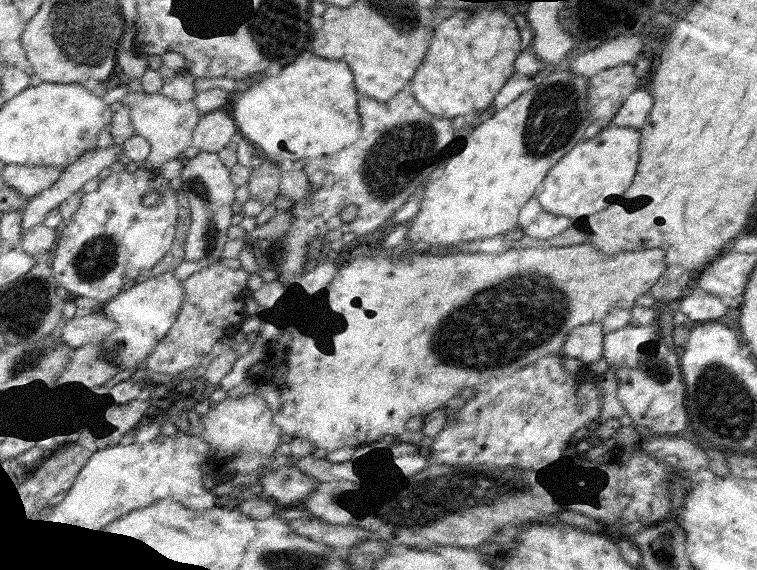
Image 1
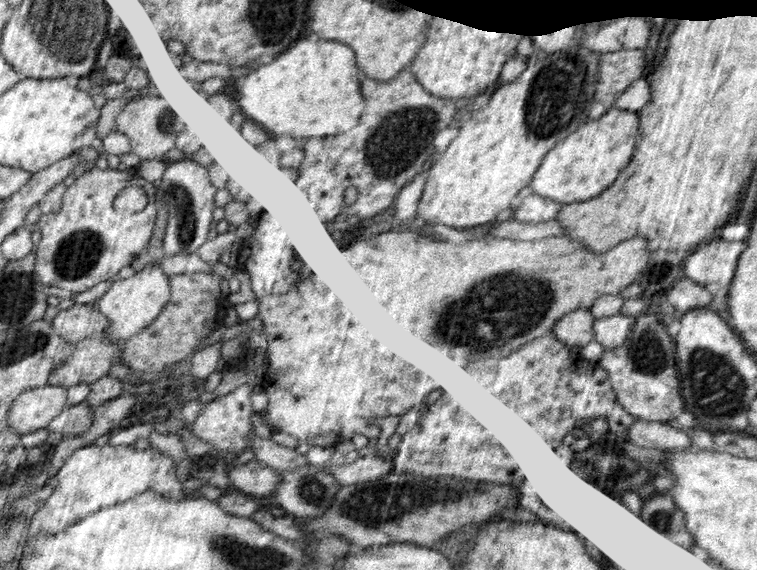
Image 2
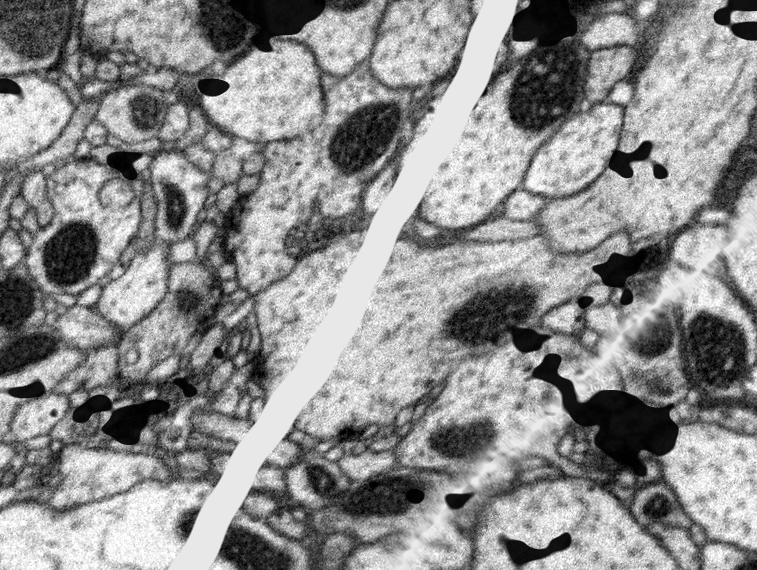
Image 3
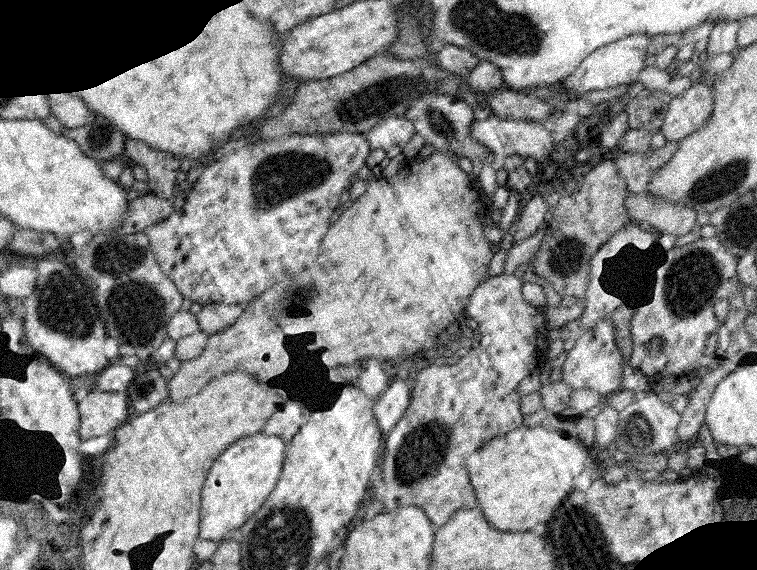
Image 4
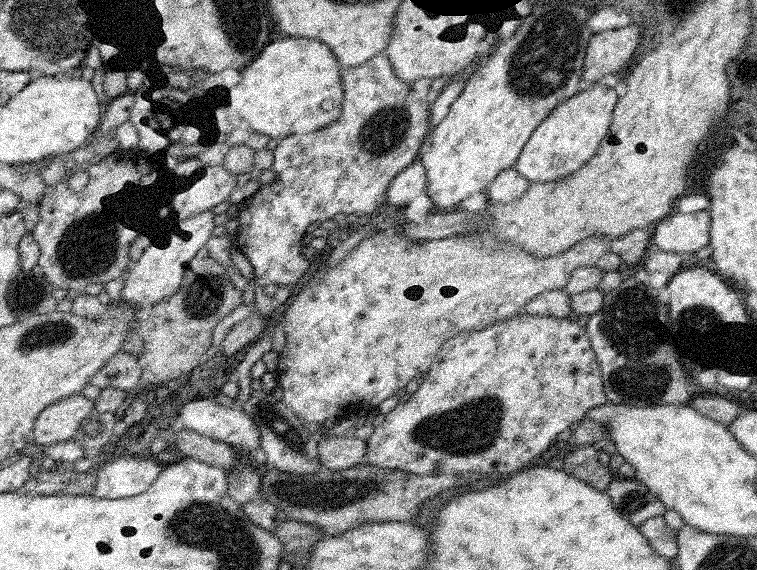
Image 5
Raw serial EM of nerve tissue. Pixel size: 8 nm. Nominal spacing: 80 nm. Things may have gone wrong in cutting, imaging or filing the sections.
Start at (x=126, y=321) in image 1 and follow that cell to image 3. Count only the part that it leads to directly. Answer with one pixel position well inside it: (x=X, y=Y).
(x=125, y=302)

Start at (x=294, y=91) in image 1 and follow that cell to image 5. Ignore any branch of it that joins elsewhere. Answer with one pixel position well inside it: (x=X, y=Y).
(x=298, y=85)

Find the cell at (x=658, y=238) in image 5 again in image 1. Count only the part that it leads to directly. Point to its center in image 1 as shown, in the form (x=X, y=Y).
(x=727, y=275)

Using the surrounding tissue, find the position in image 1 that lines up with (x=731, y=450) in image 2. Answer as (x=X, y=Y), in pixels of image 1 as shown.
(x=731, y=467)

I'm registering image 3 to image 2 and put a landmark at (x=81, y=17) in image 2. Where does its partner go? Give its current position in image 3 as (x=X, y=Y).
(x=42, y=12)

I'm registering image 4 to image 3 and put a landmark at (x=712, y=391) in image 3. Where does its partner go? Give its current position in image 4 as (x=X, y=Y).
(x=57, y=260)

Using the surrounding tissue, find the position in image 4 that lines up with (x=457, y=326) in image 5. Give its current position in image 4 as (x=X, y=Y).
(x=311, y=278)

